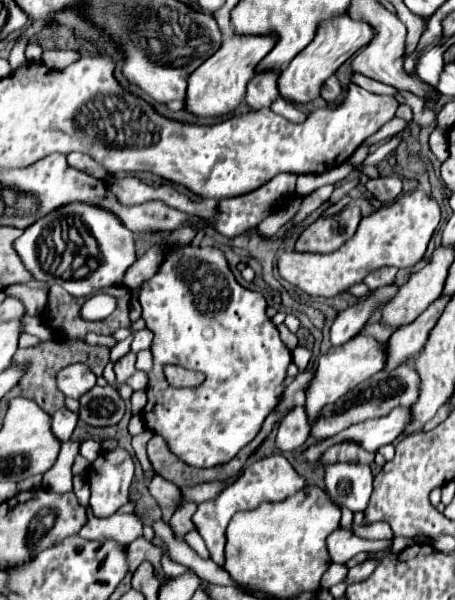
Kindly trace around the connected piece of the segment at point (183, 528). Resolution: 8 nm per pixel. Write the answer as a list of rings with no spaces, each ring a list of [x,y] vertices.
[[[182,504],[182,508],[178,508],[178,512],[174,512],[174,516],[170,520],[170,528],[178,538],[184,538],[188,532],[196,530],[196,526],[192,522],[194,512],[196,512],[194,504]]]

